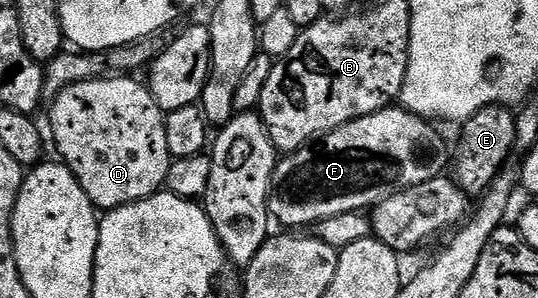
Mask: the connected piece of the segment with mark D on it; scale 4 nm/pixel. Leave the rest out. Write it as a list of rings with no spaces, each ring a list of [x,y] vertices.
[[[114,74],[112,76],[101,76],[97,80],[88,80],[87,82],[75,82],[71,86],[67,86],[59,95],[52,97],[49,108],[49,128],[53,131],[53,140],[51,136],[51,144],[57,147],[60,159],[69,167],[71,174],[75,174],[75,178],[79,182],[79,186],[83,186],[83,190],[87,194],[87,198],[92,202],[94,208],[98,210],[108,210],[110,208],[118,208],[119,206],[127,206],[131,202],[139,202],[148,196],[154,196],[156,192],[165,188],[165,179],[167,178],[167,170],[171,163],[171,157],[167,150],[167,126],[165,125],[166,113],[161,111],[160,106],[155,102],[155,98],[150,94],[148,87],[144,83],[141,84],[129,74]]]

